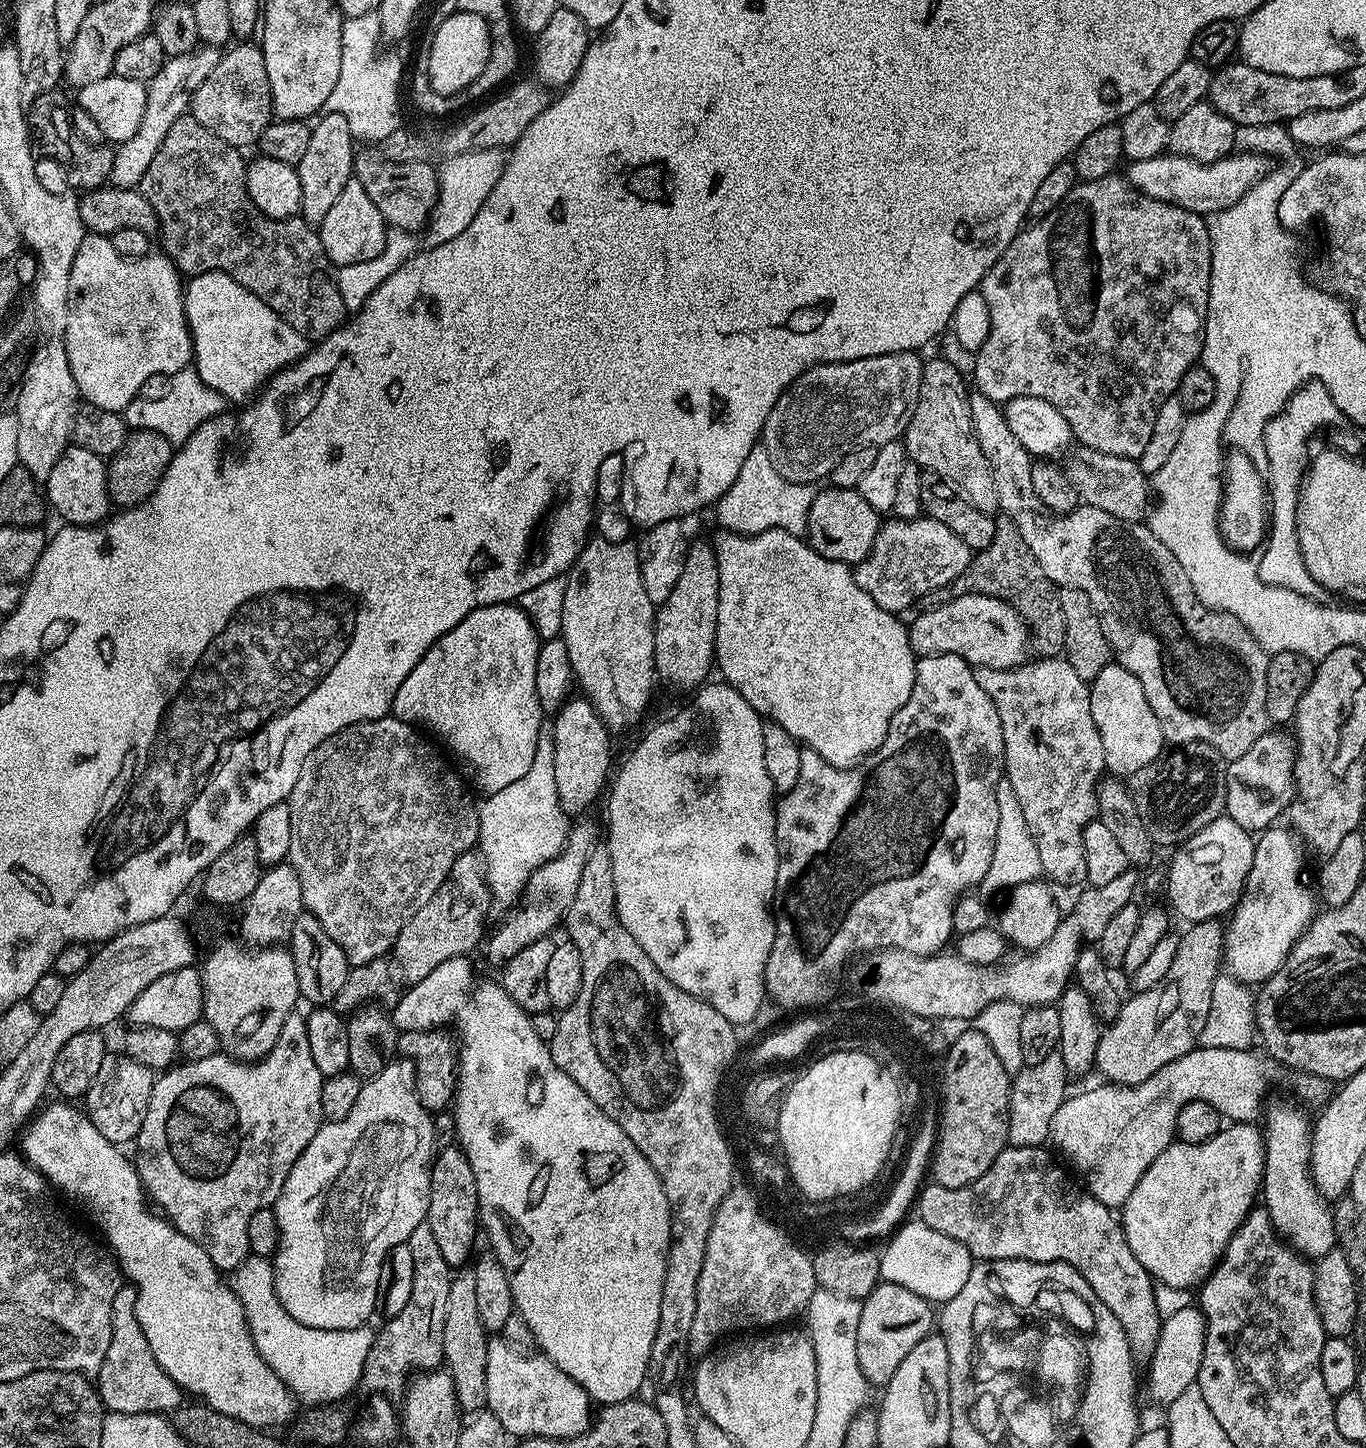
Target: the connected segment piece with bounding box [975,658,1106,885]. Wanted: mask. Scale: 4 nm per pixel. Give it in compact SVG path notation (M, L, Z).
M1036 658L1021 664L1019 668L1006 670L977 668L975 674L978 686L990 694L990 702L994 702L1002 722L1004 776L1010 786L1014 786L1018 802L1022 802L1026 824L1030 826L1030 834L1038 846L1041 873L1045 877L1048 875L1047 879L1053 885L1083 885L1086 881L1084 831L1088 824L1097 819L1096 790L1106 772L1102 738L1098 734L1098 726L1094 726L1094 714L1090 714L1089 681L1078 678L1074 666L1063 658Z

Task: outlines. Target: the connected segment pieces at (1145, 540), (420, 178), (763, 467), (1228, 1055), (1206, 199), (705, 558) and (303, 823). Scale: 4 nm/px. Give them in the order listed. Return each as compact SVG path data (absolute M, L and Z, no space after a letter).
M979 394L969 395L968 405L970 406L970 418L974 422L974 430L978 438L978 446L982 446L982 454L986 454L986 462L990 466L994 478L994 490L998 490L1000 512L1009 516L1014 522L1014 526L1018 526L1030 554L1034 554L1034 558L1038 558L1038 566L1042 566L1042 570L1046 570L1046 578L1050 578L1057 586L1081 588L1086 590L1086 594L1090 594L1090 602L1102 622L1102 630L1106 634L1108 645L1112 648L1115 663L1130 670L1130 674L1134 674L1134 678L1138 678L1138 682L1142 682L1142 690L1146 690L1146 702L1150 702L1150 710L1154 710L1154 714L1158 714L1158 722L1162 726L1165 741L1172 746L1190 742L1209 744L1214 750L1218 750L1218 754L1223 756L1225 761L1242 758L1242 754L1246 754L1246 750L1250 750L1250 746L1254 746L1254 742L1258 742L1258 738L1262 738L1262 734L1269 731L1270 728L1270 721L1266 714L1266 670L1270 659L1269 653L1264 651L1263 646L1254 638L1254 634L1250 634L1250 630L1246 630L1246 626L1242 626L1242 622L1238 622L1238 618L1234 618L1234 614L1219 612L1204 605L1198 598L1198 594L1194 594L1194 586L1190 586L1190 578L1186 578L1186 570L1182 570L1178 558L1174 558L1174 554L1170 554L1170 550L1166 550L1166 546L1162 546L1162 542L1158 542L1158 538L1152 533L1152 529L1147 523L1119 520L1106 514L1106 510L1098 510L1085 503L1081 503L1080 507L1072 512L1067 512L1064 516L1057 516L1055 512L1042 506L1042 502L1038 502L1038 494L1034 494L1034 486L1030 482L1033 457L1028 455L1022 442L1018 442L1018 438L1014 438L1010 426L1006 426L1003 407L997 401Z
M372 146L364 148L355 153L354 156L354 178L362 182L362 190L370 194L370 202L378 206L378 214L393 229L419 233L420 228L432 219L432 209L436 206L436 198L440 195L438 183L438 172L435 167L431 168L428 162L413 162L411 164L396 164L392 160L384 158L383 151L374 149Z
M757 444L746 456L734 485L717 501L714 511L725 531L752 536L776 528L800 536L807 531L809 510L815 493L813 485L792 483L782 478L771 465L764 446Z
M1197 1046L1182 1054L1182 1058L1162 1066L1162 1070L1146 1078L1146 1082L1104 1082L1101 1088L1069 1095L1058 1114L1054 1114L1051 1143L1060 1144L1065 1158L1080 1171L1079 1179L1091 1196L1098 1198L1102 1206L1123 1209L1126 1198L1130 1198L1134 1186L1138 1186L1138 1178L1146 1174L1150 1162L1173 1143L1178 1110L1182 1110L1186 1102L1210 1102L1228 1122L1257 1119L1265 1103L1268 1083L1282 1073L1281 1065L1271 1056L1257 1052L1252 1048L1222 1050Z
M1251 150L1239 152L1209 164L1171 154L1133 160L1127 165L1126 179L1132 187L1155 200L1201 214L1221 212L1234 206L1234 202L1242 199L1270 171L1267 155Z
M693 539L682 566L682 575L678 577L674 590L670 590L670 598L659 605L656 613L656 674L672 688L699 689L709 679L708 671L713 671L719 585L715 551L710 550L709 541L707 544L704 540Z
M389 714L381 720L363 720L360 724L351 724L338 734L334 734L326 742L322 742L306 758L302 766L302 774L298 774L298 782L294 782L294 790L288 795L287 803L290 806L290 854L287 863L298 874L298 882L302 882L302 902L304 911L308 912L318 922L322 922L322 930L342 946L342 954L346 954L349 965L365 964L371 960L387 957L392 951L398 934L402 934L402 926L434 898L438 886L446 882L450 874L450 866L458 862L462 854L473 851L480 838L480 809L477 801L472 801L468 793L469 785L436 753L433 741L427 735L421 734L413 725L397 720Z

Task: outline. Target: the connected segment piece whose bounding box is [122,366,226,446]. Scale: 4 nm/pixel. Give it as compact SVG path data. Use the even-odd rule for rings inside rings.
M189 366L173 374L170 378L170 390L166 390L164 397L156 399L155 402L139 398L132 400L122 415L129 429L154 430L174 446L179 446L186 442L186 438L190 438L190 434L194 434L194 430L198 430L198 426L202 426L202 422L213 420L225 408L224 396L218 394L218 390L210 390L210 386L202 382L195 367Z

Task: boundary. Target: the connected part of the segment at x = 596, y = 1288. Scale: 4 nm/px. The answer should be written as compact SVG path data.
M459 956L458 958L450 958L450 962L442 962L442 966L438 966L438 970L430 970L430 974L426 974L426 978L422 978L422 982L411 985L401 995L398 1003L391 1009L390 1015L393 1024L397 1029L406 1032L430 1032L433 1030L443 1029L444 1024L456 1023L456 1028L460 1031L458 1035L458 1059L456 1062L456 1086L454 1095L456 1095L456 1105L451 1105L450 1111L456 1119L456 1140L458 1146L466 1154L466 1158L470 1162L470 1170L474 1170L474 1182L478 1186L478 1202L480 1203L480 1211L478 1213L479 1223L482 1225L482 1232L488 1235L487 1247L496 1255L498 1262L502 1262L502 1270L506 1270L506 1278L510 1278L510 1294L512 1295L512 1303L515 1311L520 1319L526 1322L526 1326L530 1326L530 1330L536 1339L536 1348L543 1355L550 1358L550 1362L554 1362L554 1366L558 1366L558 1370L562 1370L562 1374L566 1374L570 1378L574 1378L574 1382L578 1382L586 1391L589 1397L597 1405L603 1406L606 1404L617 1404L623 1400L631 1400L637 1395L636 1392L644 1384L644 1376L649 1375L650 1369L650 1346L654 1346L654 1334L658 1330L658 1310L662 1306L662 1282L666 1274L666 1262L668 1261L668 1251L670 1250L670 1242L672 1241L672 1212L668 1209L666 1202L666 1194L662 1190L662 1182L658 1178L658 1174L650 1166L650 1162L646 1162L646 1158L642 1154L642 1150L638 1150L638 1146L634 1146L634 1142L630 1142L630 1138L626 1138L626 1134L622 1130L622 1126L618 1126L618 1122L614 1122L606 1114L602 1114L602 1110L598 1110L598 1106L594 1106L594 1101L586 1094L586 1090L582 1090L582 1086L578 1086L578 1082L574 1082L574 1078L570 1078L570 1074L566 1074L566 1070L562 1070L558 1066L558 1062L554 1062L552 1057L551 1047L542 1038L538 1038L538 1034L534 1034L534 1026L529 1013L522 1010L522 1006L518 1006L518 1002L514 1002L514 998L510 998L510 994L506 994L506 990L499 984L480 984L476 988L476 976L472 973L471 959L468 956Z

